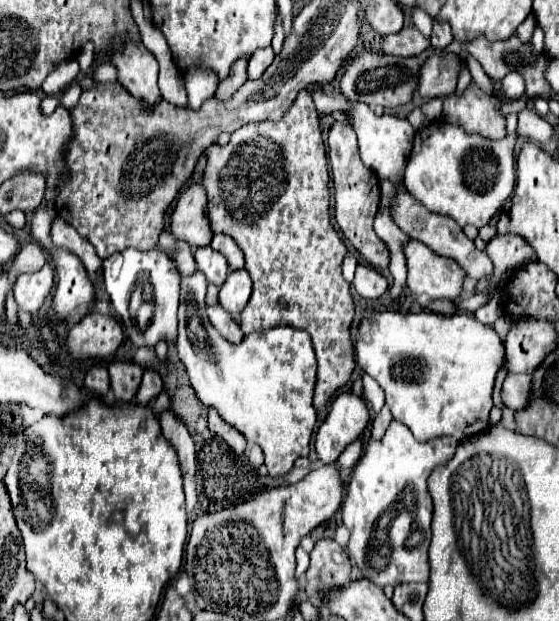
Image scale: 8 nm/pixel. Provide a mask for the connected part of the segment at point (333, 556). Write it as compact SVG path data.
M318 540L310 554L310 568L306 572L306 596L322 598L326 588L340 588L350 582L350 560L344 548L334 540Z

